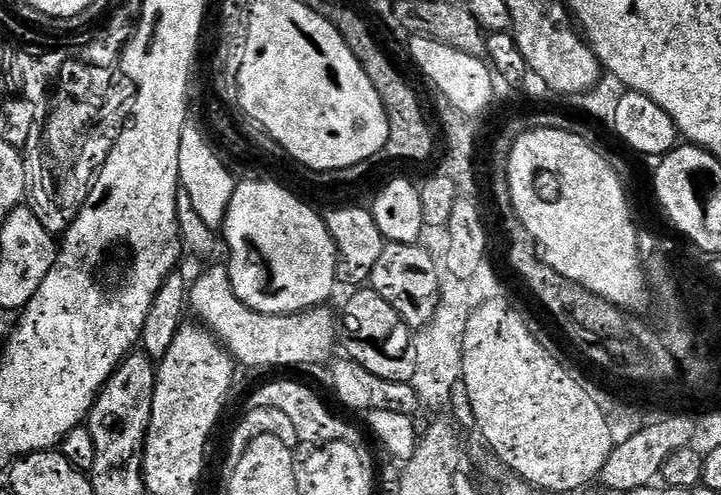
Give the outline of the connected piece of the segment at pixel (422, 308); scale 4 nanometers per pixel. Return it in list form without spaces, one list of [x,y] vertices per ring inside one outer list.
[[[385,243],[382,254],[378,257],[378,262],[374,266],[370,277],[370,286],[379,296],[386,298],[386,302],[390,302],[390,306],[394,306],[394,310],[398,310],[401,321],[405,325],[408,324],[413,330],[427,329],[432,323],[435,316],[436,307],[440,300],[440,274],[442,268],[434,262],[431,255],[420,244],[395,244]]]

